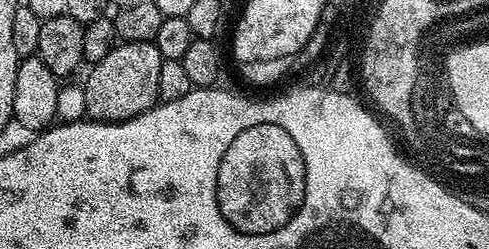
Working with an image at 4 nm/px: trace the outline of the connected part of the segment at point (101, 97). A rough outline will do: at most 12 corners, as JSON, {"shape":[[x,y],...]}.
{"shape":[[153,41],[115,44],[86,81],[92,121],[130,121],[158,101]]}

